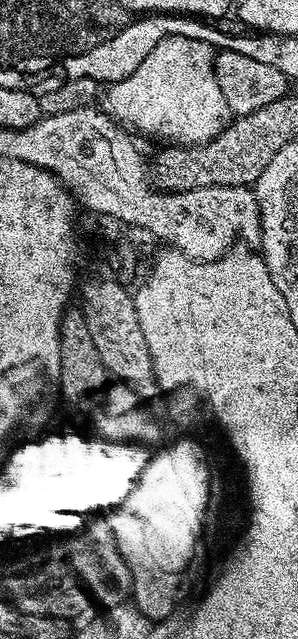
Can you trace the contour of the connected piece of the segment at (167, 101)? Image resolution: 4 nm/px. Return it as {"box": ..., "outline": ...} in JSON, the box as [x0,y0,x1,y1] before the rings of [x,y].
{"box":[102,36,230,145],"outline":[[[167,36],[158,42],[158,46],[154,46],[154,50],[150,50],[150,54],[146,54],[146,58],[142,58],[142,66],[138,66],[130,78],[122,78],[118,83],[109,84],[103,89],[102,111],[125,129],[153,136],[169,145],[205,144],[223,131],[230,116],[226,98],[222,98],[222,90],[218,90],[212,69],[213,59],[214,49],[211,44],[185,36]]]}

